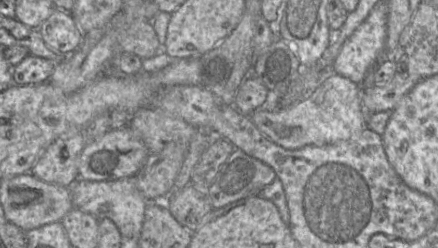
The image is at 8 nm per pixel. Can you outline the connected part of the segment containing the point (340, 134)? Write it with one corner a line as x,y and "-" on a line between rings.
336,73
331,74
309,97
294,106
275,110
257,109
248,116
265,137
287,150
348,140
366,128
361,113
360,85

